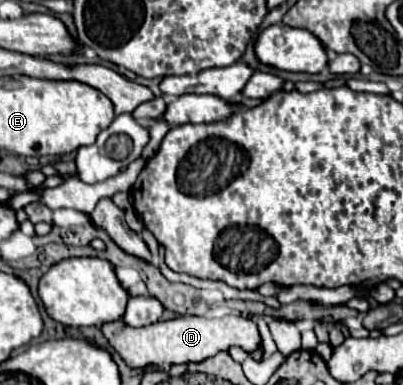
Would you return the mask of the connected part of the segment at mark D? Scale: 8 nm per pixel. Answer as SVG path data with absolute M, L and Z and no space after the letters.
M227 314L221 318L177 316L173 320L149 324L143 328L131 328L123 324L123 320L115 320L111 324L103 324L103 334L131 368L203 362L221 350L229 350L231 346L239 346L251 352L261 342L257 324L251 318L245 318L239 314Z

